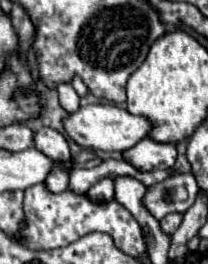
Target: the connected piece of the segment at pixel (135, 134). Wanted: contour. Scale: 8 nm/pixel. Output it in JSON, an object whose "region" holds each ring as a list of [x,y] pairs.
{"region":[[[87,104],[87,106],[81,106],[77,112],[67,114],[67,118],[63,120],[63,128],[65,128],[67,136],[83,148],[105,150],[105,152],[123,152],[123,150],[135,146],[139,140],[143,140],[149,132],[151,124],[145,118],[133,116],[125,108],[119,108],[115,104]]]}

